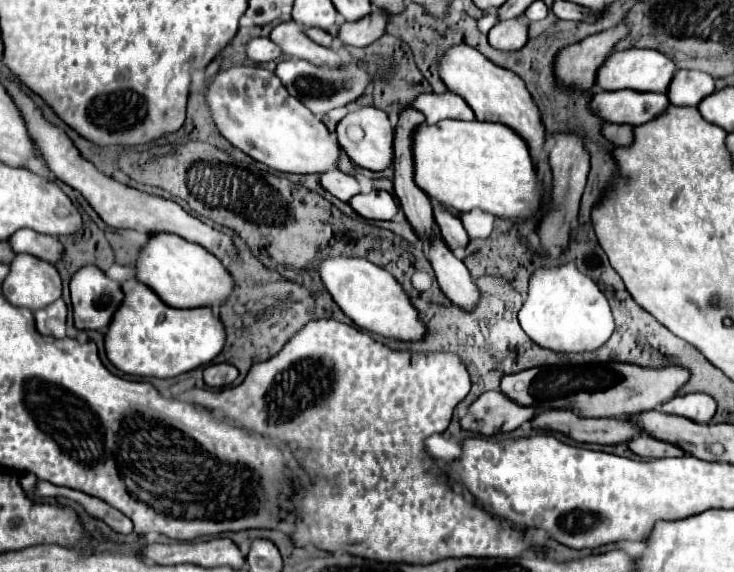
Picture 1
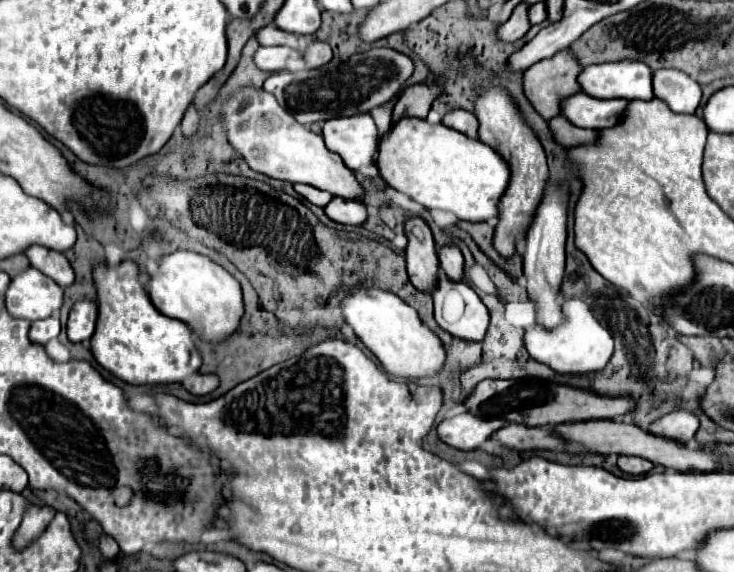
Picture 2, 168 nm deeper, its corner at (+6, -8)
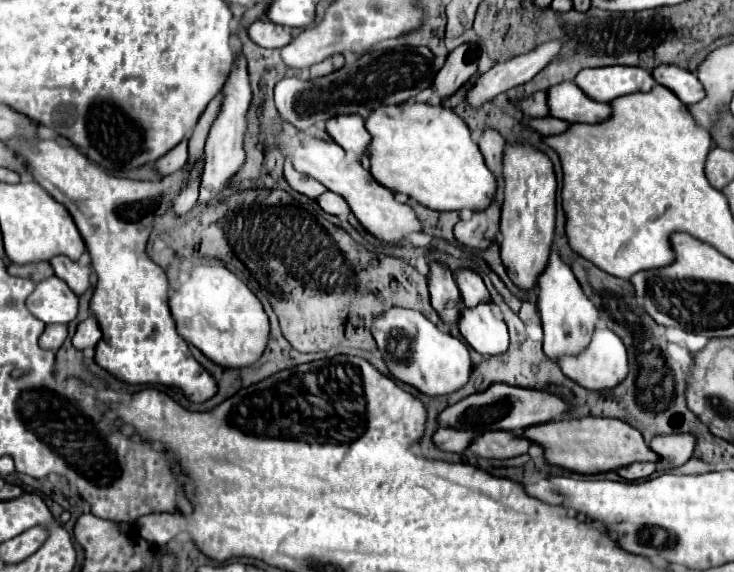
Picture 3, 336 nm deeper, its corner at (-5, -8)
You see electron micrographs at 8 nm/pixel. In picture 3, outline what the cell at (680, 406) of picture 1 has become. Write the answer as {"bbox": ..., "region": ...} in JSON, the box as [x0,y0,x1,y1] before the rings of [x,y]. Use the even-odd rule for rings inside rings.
{"bbox":[650,434,696,468],"region":[[[660,434],[654,436],[650,442],[652,450],[662,456],[662,462],[666,468],[676,468],[682,466],[694,452],[696,446],[696,436],[694,434]]]}

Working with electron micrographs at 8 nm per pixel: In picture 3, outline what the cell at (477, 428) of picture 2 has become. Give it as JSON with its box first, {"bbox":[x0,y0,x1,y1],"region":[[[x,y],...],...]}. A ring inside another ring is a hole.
{"bbox":[434,428,480,454],"region":[[[438,428],[434,434],[434,444],[446,452],[458,452],[464,454],[474,438],[480,436],[478,432],[470,430],[456,430],[456,428]]]}

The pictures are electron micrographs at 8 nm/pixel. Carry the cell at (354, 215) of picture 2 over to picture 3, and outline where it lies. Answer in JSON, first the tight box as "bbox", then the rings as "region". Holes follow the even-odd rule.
{"bbox":[318,192,350,216],"region":[[[326,192],[326,194],[322,194],[322,196],[318,198],[318,204],[320,204],[320,208],[322,208],[324,212],[334,214],[334,216],[342,216],[342,214],[348,216],[348,214],[350,214],[350,208],[348,208],[346,200],[344,200],[342,196],[334,194],[334,192]]]}

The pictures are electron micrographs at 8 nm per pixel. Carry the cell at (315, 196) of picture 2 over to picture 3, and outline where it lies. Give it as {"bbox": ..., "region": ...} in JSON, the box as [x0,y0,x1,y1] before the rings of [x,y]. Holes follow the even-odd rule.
{"bbox":[284,160,328,198],"region":[[[286,160],[286,164],[284,164],[284,176],[286,176],[286,180],[288,180],[288,184],[296,190],[296,192],[300,192],[300,194],[304,194],[304,196],[308,196],[308,198],[318,198],[318,196],[322,196],[324,192],[328,192],[328,188],[324,188],[320,182],[316,182],[314,178],[308,178],[308,176],[304,176],[304,174],[300,174],[300,172],[296,172],[292,166],[290,166],[290,162]]]}

